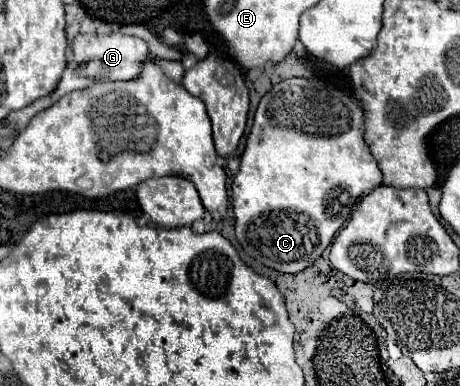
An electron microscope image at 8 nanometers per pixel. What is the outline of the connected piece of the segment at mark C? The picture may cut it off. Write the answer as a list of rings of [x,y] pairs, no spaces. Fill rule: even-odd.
[[[284,79],[262,97],[246,139],[240,171],[232,181],[232,213],[238,243],[250,257],[282,273],[298,273],[312,265],[346,223],[360,195],[382,185],[378,163],[372,159],[364,139],[360,105],[344,93],[308,87],[304,81]]]

